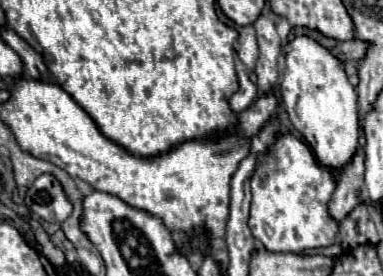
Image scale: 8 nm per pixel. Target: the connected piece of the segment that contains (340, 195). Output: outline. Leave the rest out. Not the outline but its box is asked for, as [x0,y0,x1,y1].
[328,137,364,223]

